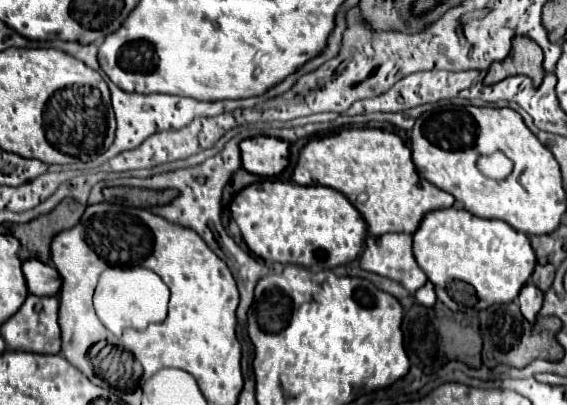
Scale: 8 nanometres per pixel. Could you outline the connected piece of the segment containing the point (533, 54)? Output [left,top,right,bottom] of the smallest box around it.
[485,36,543,86]

